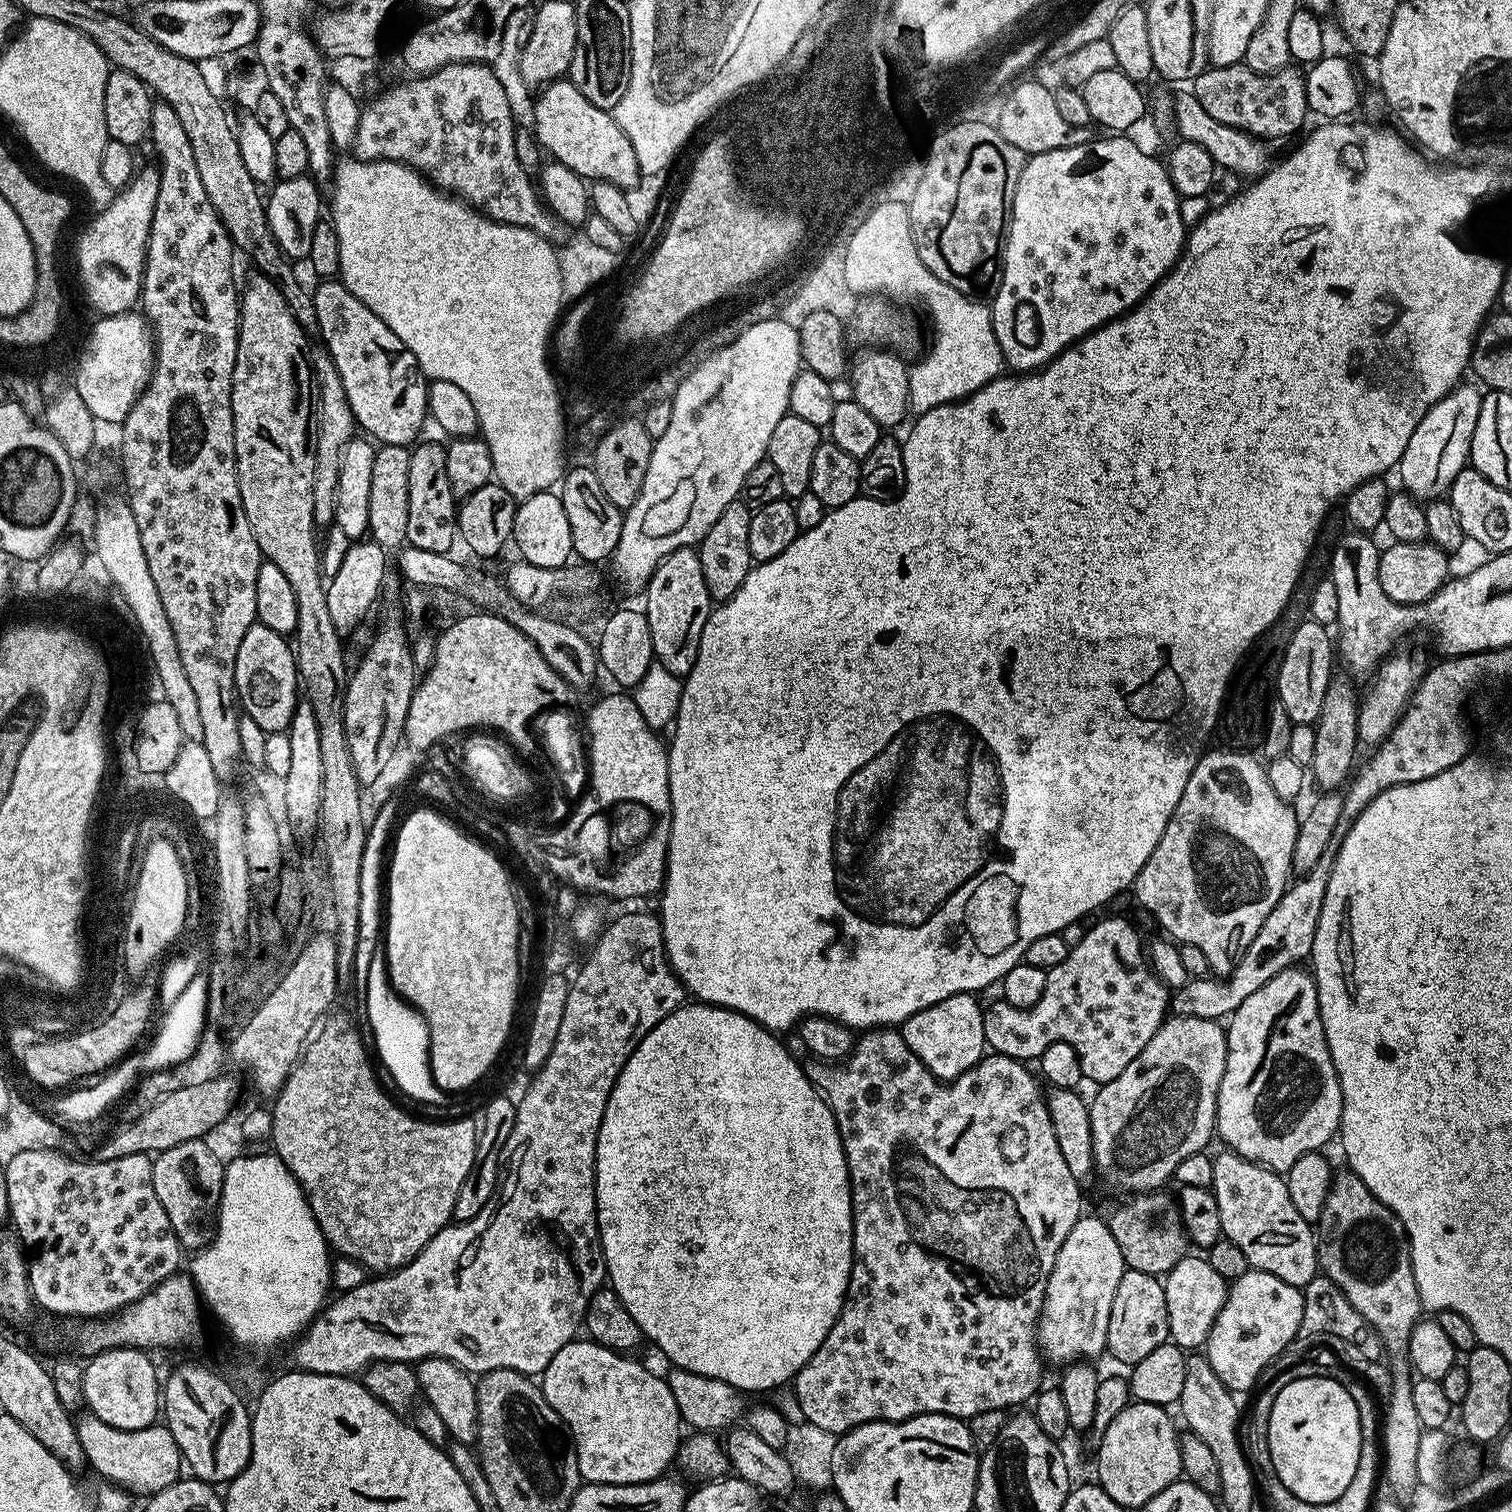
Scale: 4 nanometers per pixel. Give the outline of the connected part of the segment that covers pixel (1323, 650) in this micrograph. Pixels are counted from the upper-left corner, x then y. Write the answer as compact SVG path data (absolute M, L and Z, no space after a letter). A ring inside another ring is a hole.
M1305 619L1303 624L1294 630L1290 646L1284 652L1284 661L1280 667L1280 677L1276 680L1275 691L1280 692L1278 702L1286 710L1293 724L1315 725L1322 710L1322 698L1326 698L1326 686L1334 671L1334 640L1328 637L1329 629L1325 625Z

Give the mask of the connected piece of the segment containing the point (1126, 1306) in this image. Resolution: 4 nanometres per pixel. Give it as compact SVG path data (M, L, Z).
M1126 1270L1118 1290L1114 1290L1114 1302L1110 1306L1107 1351L1127 1366L1136 1365L1158 1346L1169 1343L1166 1294L1163 1283L1145 1272Z

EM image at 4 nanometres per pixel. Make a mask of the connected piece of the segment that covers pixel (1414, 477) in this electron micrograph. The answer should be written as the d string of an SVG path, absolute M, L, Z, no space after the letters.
M1461 383L1446 393L1442 399L1418 422L1410 442L1398 465L1403 491L1420 502L1431 502L1443 497L1458 478L1460 471L1469 463L1474 426L1478 426L1478 410L1482 392L1475 383Z

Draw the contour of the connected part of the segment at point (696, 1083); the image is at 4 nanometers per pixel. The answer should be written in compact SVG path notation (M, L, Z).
M688 1002L675 1008L669 1016L662 1018L662 1022L658 1022L658 1026L654 1026L654 1030L646 1034L646 1038L642 1038L642 1042L638 1042L626 1066L622 1066L612 1087L610 1098L606 1102L606 1110L602 1114L602 1126L598 1130L596 1139L596 1224L600 1227L600 1249L604 1251L607 1283L612 1291L618 1294L618 1298L622 1298L622 1306L626 1306L630 1318L634 1318L641 1333L656 1343L657 1350L669 1360L669 1365L693 1371L696 1375L705 1375L706 1378L721 1379L722 1382L728 1383L744 1394L768 1392L771 1388L782 1387L787 1380L788 1383L795 1381L796 1373L802 1370L802 1366L806 1366L806 1362L810 1362L810 1358L814 1358L818 1346L826 1342L826 1334L830 1334L834 1322L839 1318L852 1269L852 1187L848 1177L846 1154L840 1141L840 1131L830 1106L820 1097L820 1092L810 1082L810 1078L806 1078L801 1061L796 1061L784 1049L784 1044L780 1040L783 1039L777 1033L769 1032L767 1028L763 1028L749 1016L734 1011L733 1008L719 1008L716 1004L699 1002Z

